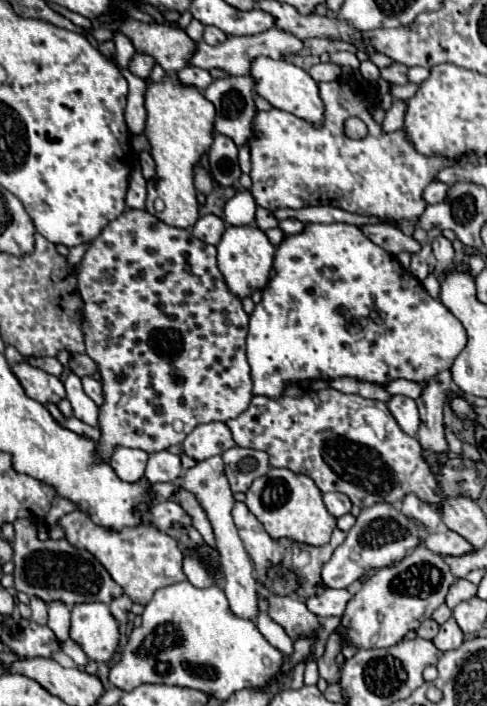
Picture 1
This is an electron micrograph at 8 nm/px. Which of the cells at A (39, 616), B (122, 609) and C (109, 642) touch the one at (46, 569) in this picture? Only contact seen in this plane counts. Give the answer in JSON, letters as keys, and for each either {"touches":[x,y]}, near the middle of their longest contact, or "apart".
{"A":{"touches":[40,599]},"B":{"touches":[116,597]},"C":{"touches":[90,602]}}

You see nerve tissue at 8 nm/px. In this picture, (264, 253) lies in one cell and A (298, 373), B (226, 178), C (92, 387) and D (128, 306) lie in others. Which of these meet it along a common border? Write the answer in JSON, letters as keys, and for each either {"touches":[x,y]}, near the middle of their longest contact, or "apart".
{"A":{"touches":[273,257]},"B":"apart","C":"apart","D":{"touches":[224,278]}}

